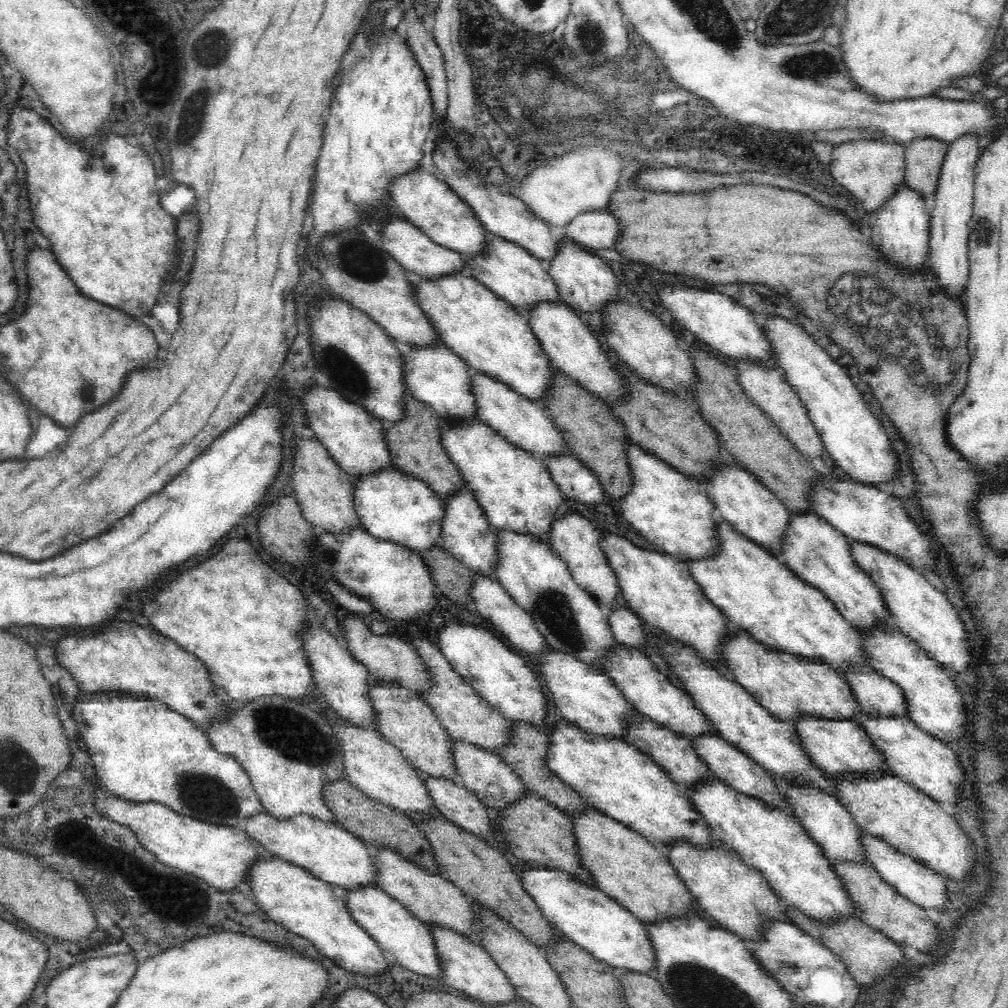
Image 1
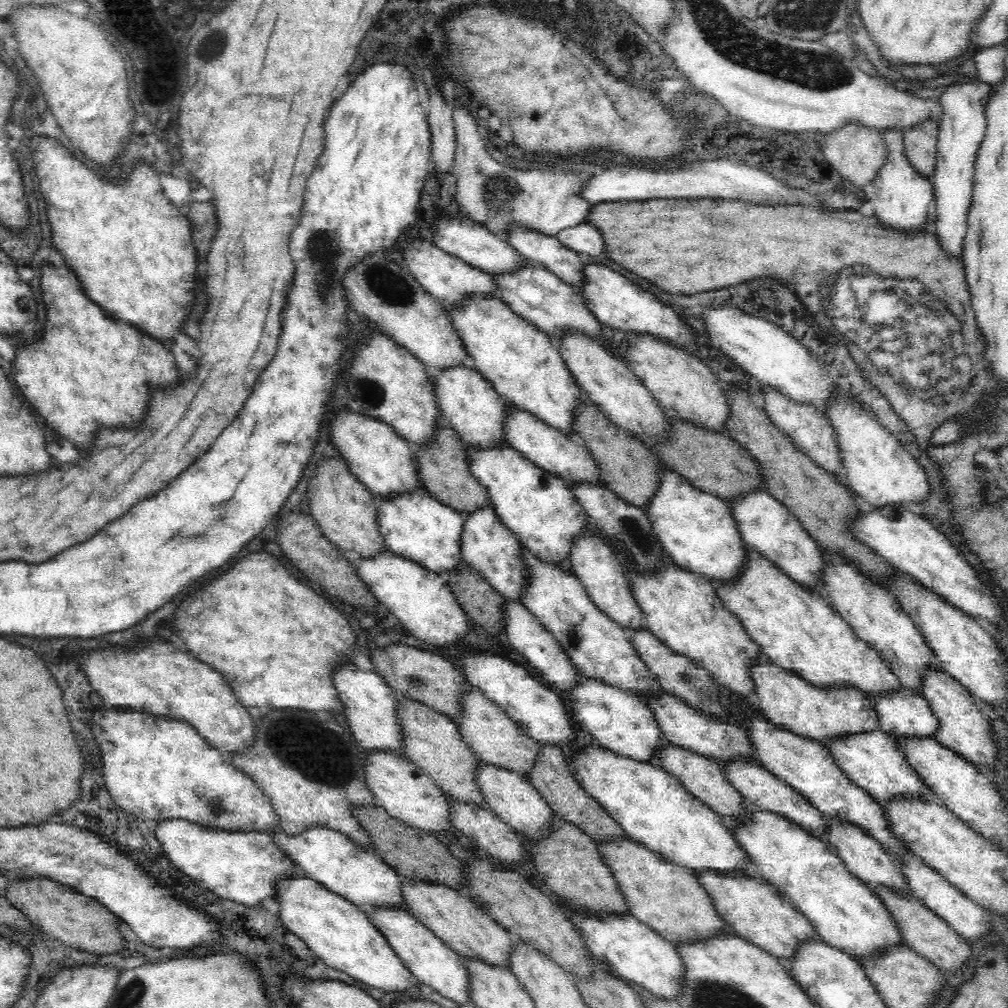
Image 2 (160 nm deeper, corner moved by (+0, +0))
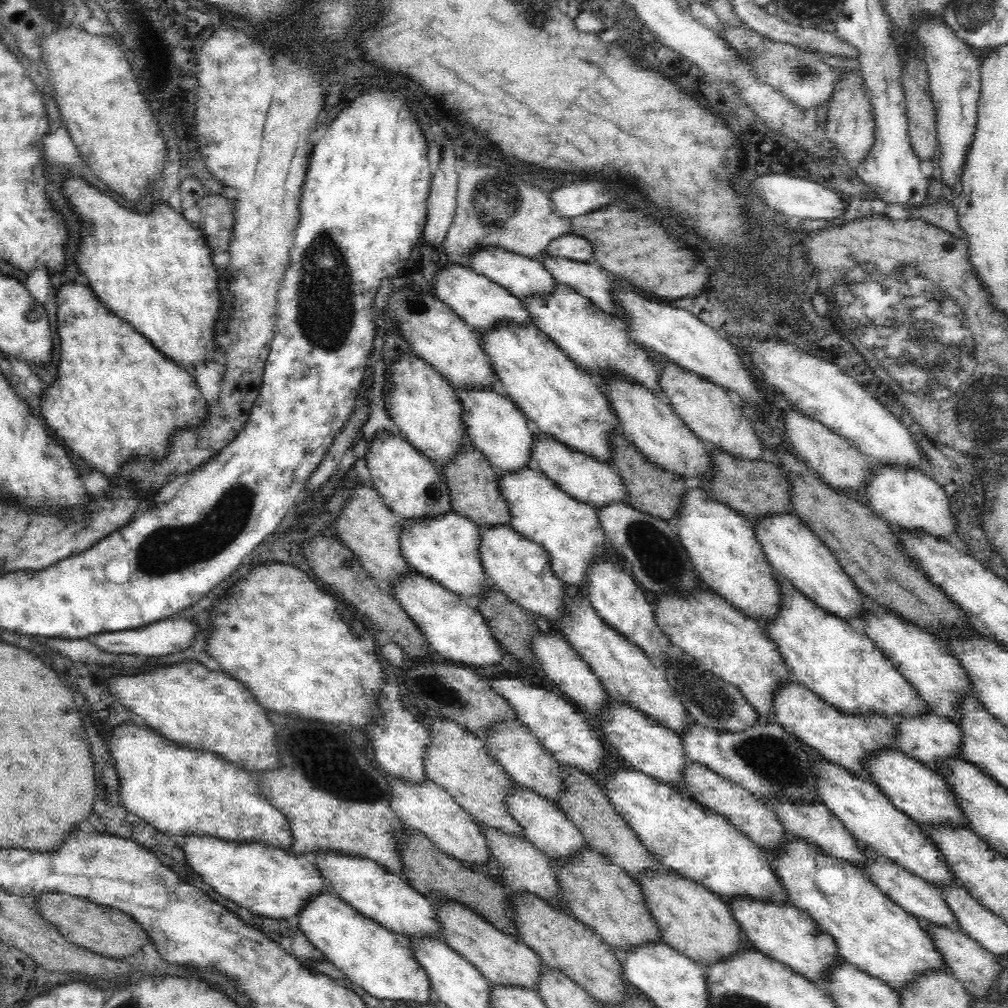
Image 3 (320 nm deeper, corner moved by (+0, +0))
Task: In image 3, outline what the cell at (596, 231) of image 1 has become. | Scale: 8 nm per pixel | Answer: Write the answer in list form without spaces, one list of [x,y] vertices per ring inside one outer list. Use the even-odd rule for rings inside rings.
[[[574,233],[551,240],[545,252],[550,257],[566,257],[568,260],[581,261],[582,264],[595,264],[593,245]]]

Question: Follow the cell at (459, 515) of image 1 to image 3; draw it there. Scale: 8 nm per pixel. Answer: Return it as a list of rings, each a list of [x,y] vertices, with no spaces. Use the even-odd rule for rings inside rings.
[[[511,525],[480,528],[479,560],[491,579],[491,585],[524,610],[550,622],[563,615],[566,587],[551,570],[549,555],[539,544],[519,535]]]

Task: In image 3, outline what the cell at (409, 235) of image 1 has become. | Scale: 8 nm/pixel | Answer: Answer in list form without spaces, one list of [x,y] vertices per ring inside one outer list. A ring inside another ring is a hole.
[[[448,266],[438,270],[436,278],[436,294],[442,302],[446,302],[474,332],[486,332],[500,324],[512,322],[514,325],[532,325],[530,313],[523,308],[523,302],[502,285],[496,284],[486,276],[475,273],[472,269],[462,266]]]

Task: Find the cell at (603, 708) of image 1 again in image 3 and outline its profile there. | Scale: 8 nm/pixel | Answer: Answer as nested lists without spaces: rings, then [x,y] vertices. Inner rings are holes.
[[[610,702],[610,712],[604,714],[602,732],[618,756],[628,762],[636,771],[652,777],[661,784],[683,788],[683,769],[687,766],[687,754],[683,750],[682,739],[674,731],[661,725],[652,717],[639,712],[633,706],[619,702]]]

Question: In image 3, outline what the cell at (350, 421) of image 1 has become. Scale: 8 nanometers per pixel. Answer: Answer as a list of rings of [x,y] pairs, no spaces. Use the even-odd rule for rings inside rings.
[[[378,434],[368,452],[368,470],[386,506],[402,521],[410,518],[439,517],[453,512],[447,482],[435,463],[420,454],[410,443],[392,436]]]

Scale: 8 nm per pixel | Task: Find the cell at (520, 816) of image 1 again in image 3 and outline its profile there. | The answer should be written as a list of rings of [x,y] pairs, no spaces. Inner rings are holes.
[[[592,848],[580,849],[558,872],[559,891],[572,917],[589,926],[612,948],[630,950],[647,942],[662,941],[663,936],[639,890],[638,883],[624,869],[609,862]]]

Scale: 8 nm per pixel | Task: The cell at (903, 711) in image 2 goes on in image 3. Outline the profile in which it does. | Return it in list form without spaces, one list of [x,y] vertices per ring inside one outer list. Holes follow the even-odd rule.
[[[928,714],[926,717],[904,717],[896,726],[894,746],[931,768],[931,766],[938,765],[939,761],[946,761],[948,757],[963,759],[962,737],[959,726],[946,718],[936,717],[933,714]]]

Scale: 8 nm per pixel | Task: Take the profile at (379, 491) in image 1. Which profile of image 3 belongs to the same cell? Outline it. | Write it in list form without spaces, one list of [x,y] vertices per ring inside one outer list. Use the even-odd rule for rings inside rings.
[[[445,513],[439,517],[410,518],[400,524],[399,550],[407,563],[419,575],[432,579],[453,593],[468,597],[472,604],[490,585],[491,579],[479,560],[480,528],[458,513]]]

